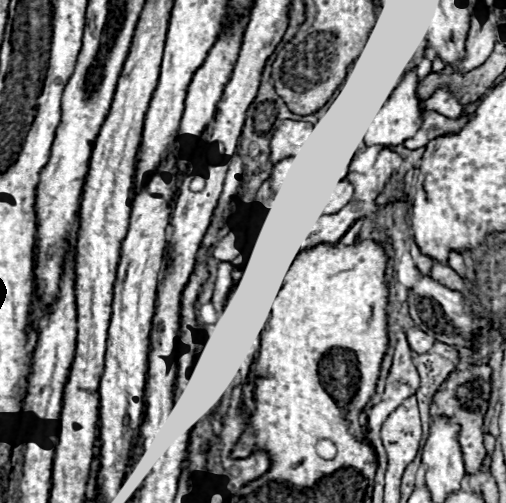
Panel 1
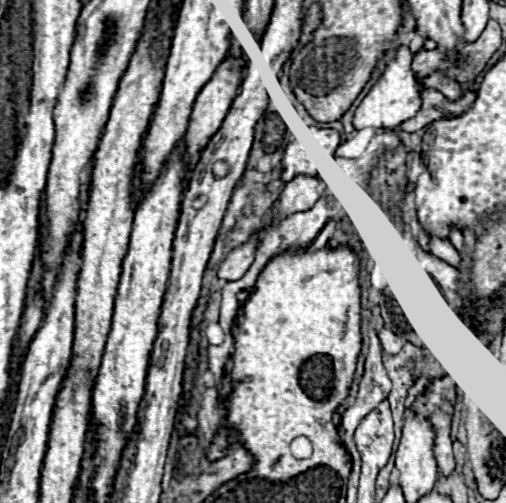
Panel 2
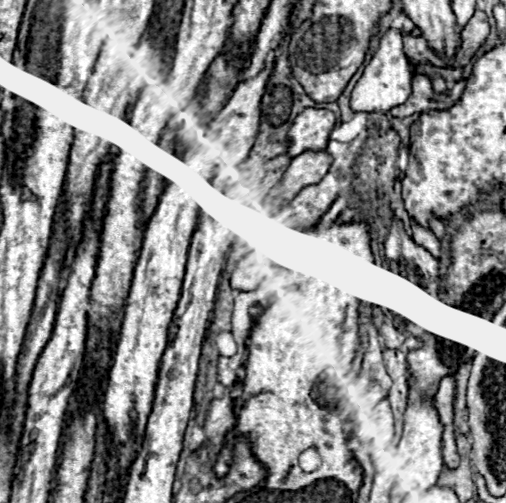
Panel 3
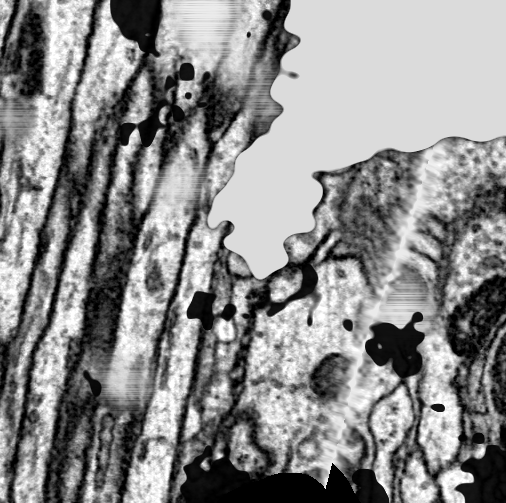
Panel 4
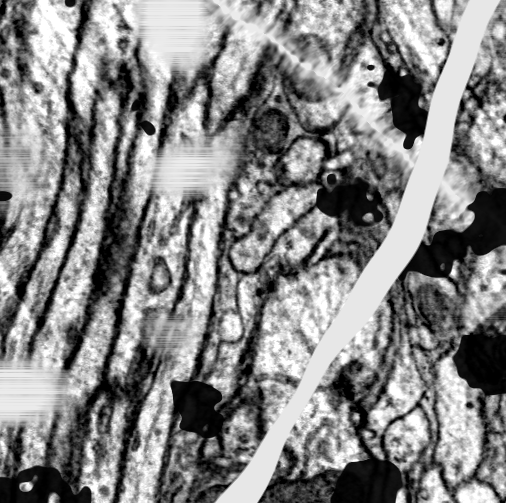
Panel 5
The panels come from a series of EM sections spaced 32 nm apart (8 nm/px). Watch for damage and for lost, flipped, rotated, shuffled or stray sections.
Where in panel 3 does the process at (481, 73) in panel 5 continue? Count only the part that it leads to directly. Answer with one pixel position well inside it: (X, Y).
(474, 36)

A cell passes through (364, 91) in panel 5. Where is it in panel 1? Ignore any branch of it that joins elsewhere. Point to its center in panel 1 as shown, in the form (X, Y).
(400, 119)

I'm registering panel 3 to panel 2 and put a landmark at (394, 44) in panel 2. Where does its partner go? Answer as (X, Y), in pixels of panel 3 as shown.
(387, 27)

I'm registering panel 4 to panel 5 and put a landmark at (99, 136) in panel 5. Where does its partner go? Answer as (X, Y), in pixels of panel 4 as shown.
(100, 143)

